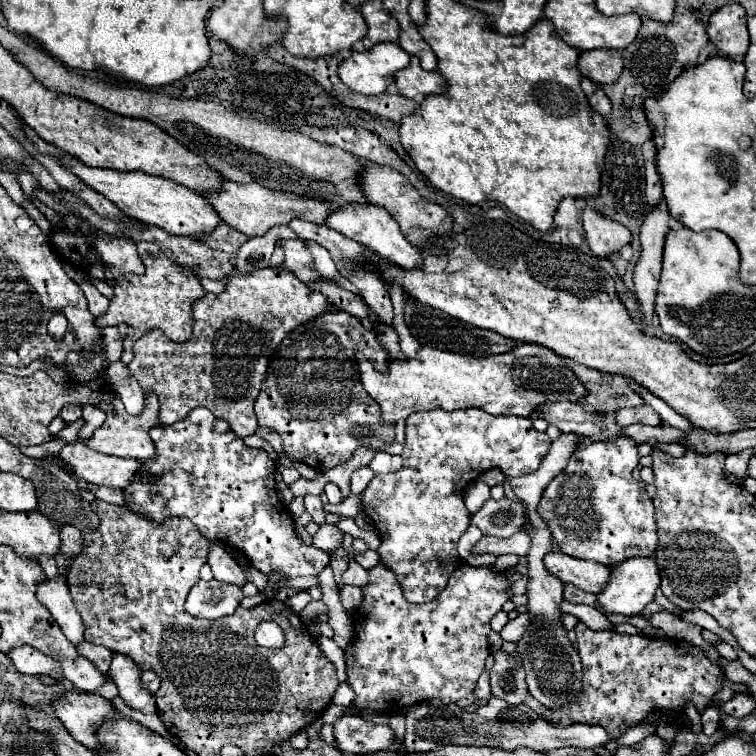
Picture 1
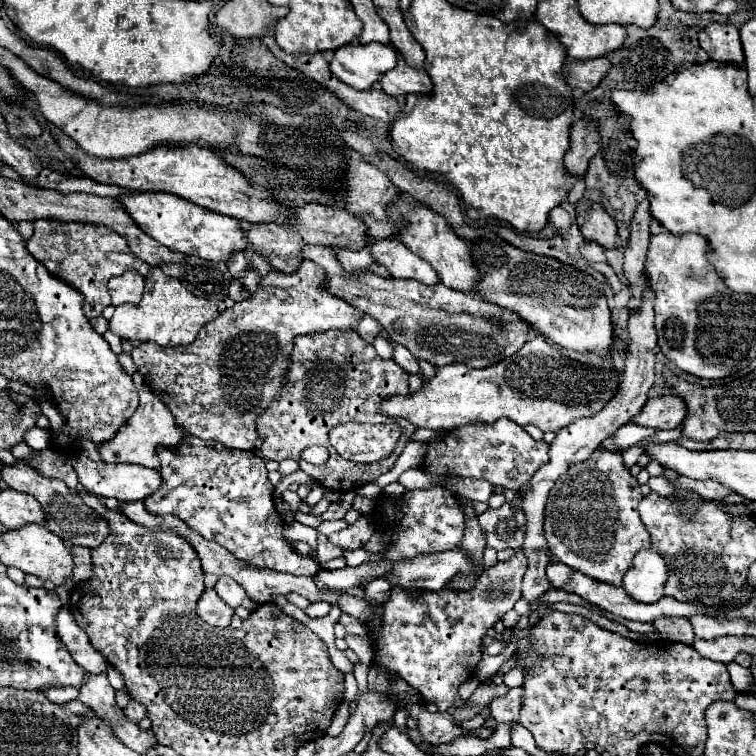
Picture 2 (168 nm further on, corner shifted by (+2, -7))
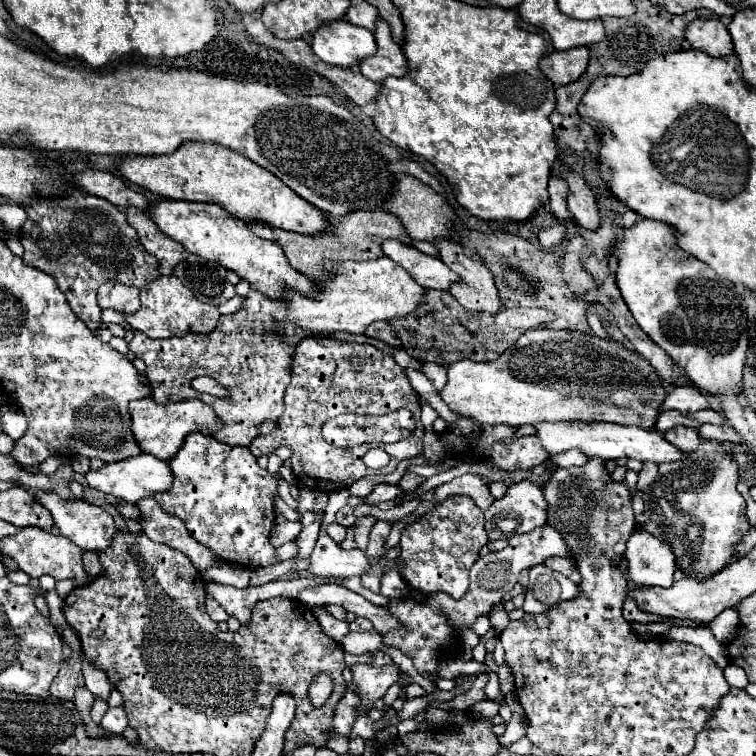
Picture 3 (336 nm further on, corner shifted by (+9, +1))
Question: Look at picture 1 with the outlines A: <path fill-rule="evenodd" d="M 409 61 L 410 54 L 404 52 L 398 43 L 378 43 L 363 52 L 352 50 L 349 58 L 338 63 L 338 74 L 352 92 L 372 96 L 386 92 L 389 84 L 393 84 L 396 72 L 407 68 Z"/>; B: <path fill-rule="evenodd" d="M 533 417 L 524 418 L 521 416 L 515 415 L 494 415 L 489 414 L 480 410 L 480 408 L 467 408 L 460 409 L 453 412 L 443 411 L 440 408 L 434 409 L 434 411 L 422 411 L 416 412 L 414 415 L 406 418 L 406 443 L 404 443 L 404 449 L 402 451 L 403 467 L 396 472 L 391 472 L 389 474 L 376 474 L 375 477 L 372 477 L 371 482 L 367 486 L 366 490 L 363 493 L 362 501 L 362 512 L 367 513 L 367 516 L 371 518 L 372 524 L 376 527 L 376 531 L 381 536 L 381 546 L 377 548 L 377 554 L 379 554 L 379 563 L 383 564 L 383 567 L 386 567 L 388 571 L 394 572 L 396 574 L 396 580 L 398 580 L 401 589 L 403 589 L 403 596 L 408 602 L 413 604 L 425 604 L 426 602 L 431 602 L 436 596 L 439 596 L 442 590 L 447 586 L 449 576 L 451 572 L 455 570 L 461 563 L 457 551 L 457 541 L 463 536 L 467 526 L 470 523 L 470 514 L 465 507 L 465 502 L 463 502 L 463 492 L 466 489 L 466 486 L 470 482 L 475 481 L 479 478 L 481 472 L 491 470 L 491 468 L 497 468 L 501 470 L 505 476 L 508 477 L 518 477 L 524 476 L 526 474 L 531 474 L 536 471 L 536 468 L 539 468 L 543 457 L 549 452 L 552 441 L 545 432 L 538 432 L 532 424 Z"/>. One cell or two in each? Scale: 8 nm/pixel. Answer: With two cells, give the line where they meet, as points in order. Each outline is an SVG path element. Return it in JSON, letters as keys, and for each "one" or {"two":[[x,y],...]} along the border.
{"A":"one","B":"one"}

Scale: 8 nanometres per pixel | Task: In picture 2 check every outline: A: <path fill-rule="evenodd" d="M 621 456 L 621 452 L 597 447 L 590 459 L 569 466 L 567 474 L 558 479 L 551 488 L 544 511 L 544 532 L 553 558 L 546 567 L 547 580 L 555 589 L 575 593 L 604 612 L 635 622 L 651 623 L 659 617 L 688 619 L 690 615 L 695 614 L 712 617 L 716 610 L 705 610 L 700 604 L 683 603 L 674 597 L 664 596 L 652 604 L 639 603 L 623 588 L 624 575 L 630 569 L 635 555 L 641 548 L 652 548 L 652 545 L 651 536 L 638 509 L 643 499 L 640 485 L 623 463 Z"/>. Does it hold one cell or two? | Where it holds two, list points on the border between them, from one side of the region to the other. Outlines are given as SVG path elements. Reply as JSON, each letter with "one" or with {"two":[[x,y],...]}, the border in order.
{"A":{"two":[[553,559],[564,562],[589,577],[621,586]]}}

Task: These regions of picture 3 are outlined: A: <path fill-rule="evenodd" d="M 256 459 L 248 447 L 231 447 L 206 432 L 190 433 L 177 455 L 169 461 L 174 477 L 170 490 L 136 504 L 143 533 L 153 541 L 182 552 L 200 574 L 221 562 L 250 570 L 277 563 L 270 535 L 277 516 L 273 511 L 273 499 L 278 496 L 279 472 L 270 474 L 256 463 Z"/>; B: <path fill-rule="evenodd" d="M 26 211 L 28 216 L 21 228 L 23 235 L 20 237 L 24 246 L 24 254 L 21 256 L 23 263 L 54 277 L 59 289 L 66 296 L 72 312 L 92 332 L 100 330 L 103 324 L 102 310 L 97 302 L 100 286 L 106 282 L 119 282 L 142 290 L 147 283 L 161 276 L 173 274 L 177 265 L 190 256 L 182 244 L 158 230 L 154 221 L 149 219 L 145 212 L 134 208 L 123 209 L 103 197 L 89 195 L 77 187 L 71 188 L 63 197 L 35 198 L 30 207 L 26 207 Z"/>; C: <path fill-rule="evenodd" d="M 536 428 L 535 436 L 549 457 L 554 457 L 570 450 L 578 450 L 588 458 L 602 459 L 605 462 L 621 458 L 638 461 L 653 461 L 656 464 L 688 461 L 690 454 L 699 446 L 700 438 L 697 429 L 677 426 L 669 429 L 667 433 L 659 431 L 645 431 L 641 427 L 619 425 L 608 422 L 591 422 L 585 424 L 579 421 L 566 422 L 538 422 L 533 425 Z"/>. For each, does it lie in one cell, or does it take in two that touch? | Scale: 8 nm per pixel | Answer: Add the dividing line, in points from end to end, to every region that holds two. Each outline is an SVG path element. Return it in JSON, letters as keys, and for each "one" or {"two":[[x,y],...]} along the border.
{"A":{"two":[[153,497],[167,514],[181,520],[187,532],[209,548],[221,561]]},"B":{"two":[[126,209],[127,222],[137,233],[141,245],[157,259],[157,270],[161,275]]},"C":{"two":[[663,434],[662,436],[677,448],[690,453]]}}

